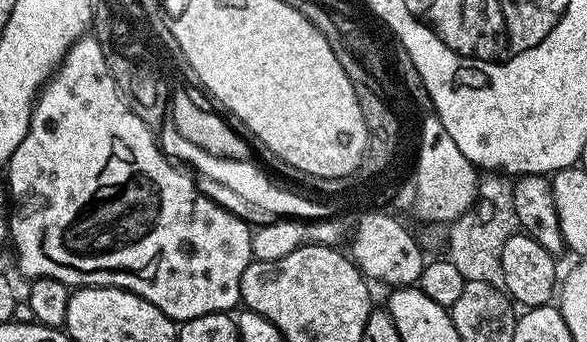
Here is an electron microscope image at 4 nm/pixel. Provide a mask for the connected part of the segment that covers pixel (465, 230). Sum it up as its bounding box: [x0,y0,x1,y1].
[447,174,519,289]

